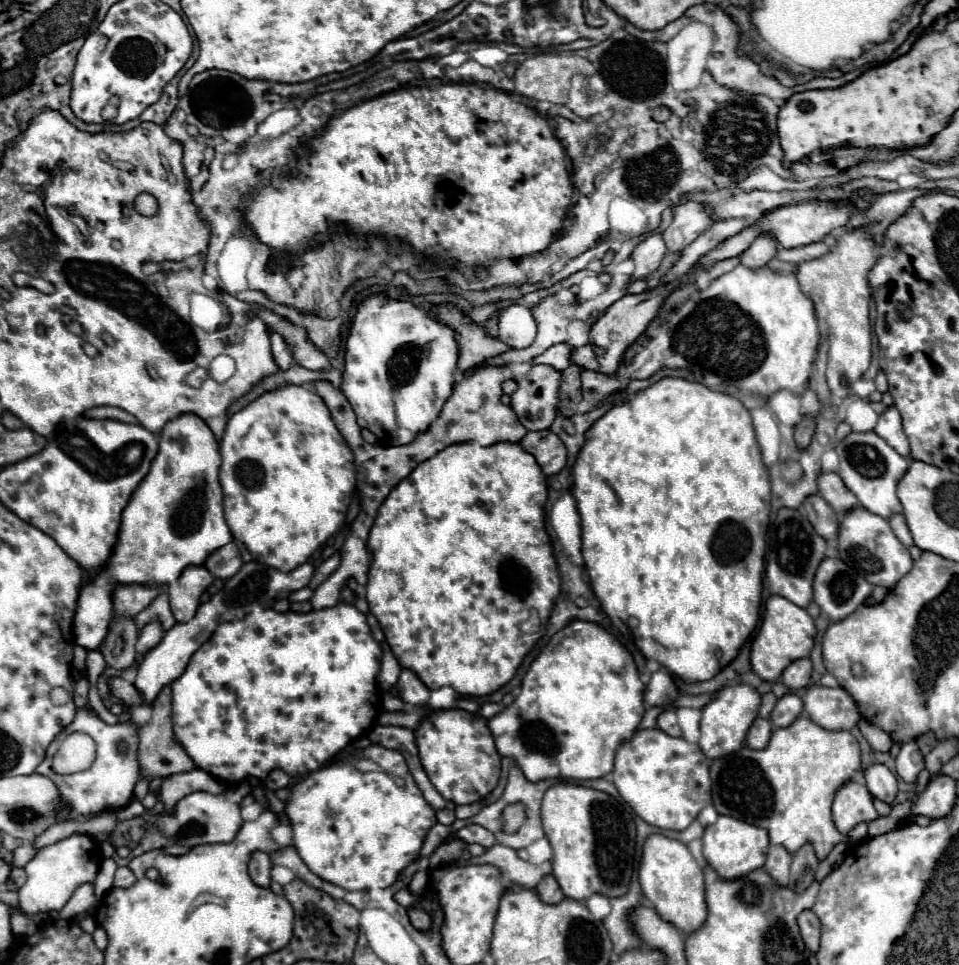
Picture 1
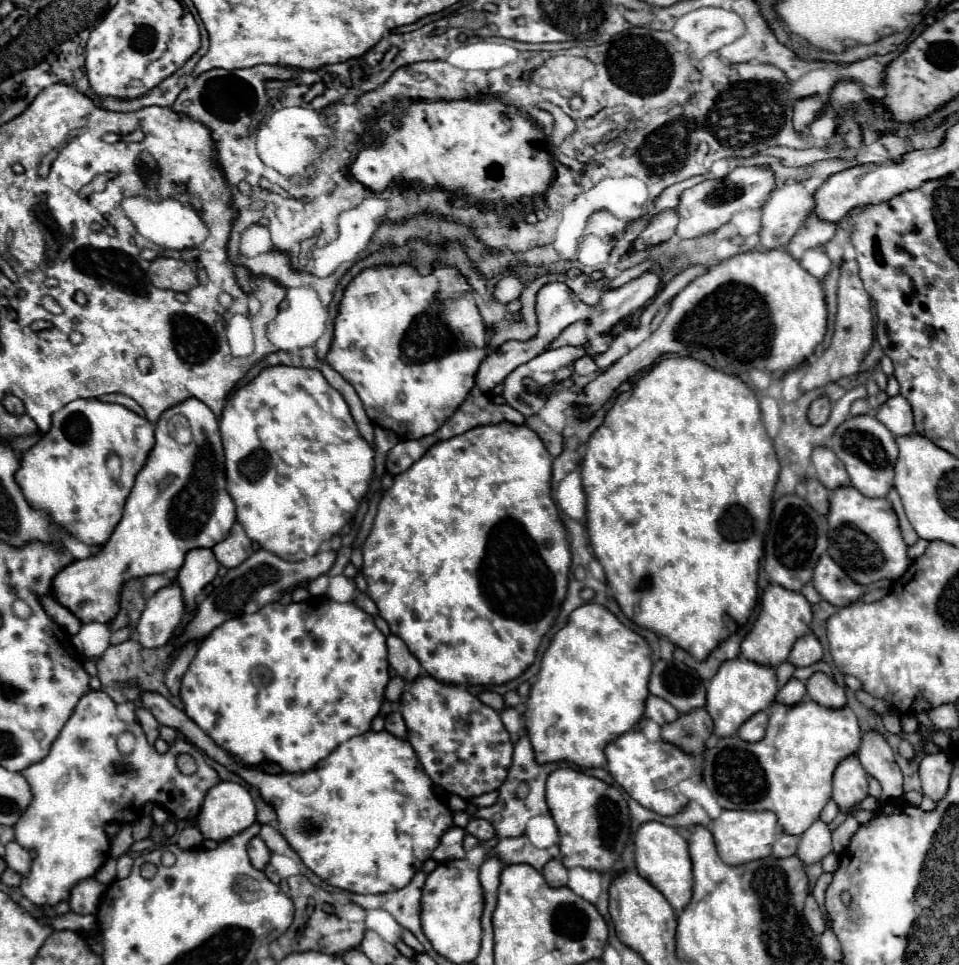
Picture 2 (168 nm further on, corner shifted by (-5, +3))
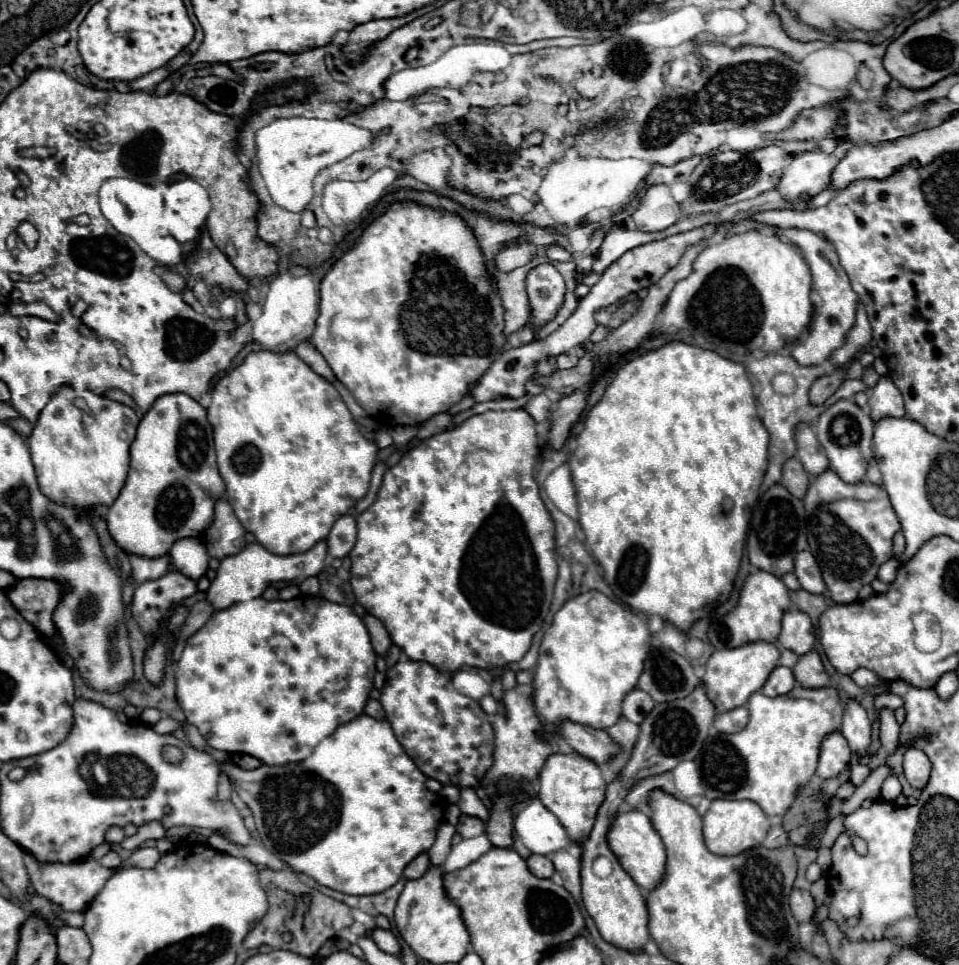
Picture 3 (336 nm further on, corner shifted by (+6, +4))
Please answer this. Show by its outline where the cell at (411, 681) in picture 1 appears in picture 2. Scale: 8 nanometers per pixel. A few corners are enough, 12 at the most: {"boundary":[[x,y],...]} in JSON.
{"boundary":[[395,634],[387,636],[389,664],[405,682],[421,674],[419,660]]}

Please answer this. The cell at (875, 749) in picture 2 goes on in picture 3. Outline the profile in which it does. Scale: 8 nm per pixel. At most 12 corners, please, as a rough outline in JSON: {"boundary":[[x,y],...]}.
{"boundary":[[856,701],[844,705],[840,733],[852,753],[868,755],[872,723]]}

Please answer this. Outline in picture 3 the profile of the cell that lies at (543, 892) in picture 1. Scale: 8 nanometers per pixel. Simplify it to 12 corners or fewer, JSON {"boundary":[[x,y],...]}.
{"boundary":[[532,855],[528,869],[540,879],[550,879],[554,865],[546,855]]}

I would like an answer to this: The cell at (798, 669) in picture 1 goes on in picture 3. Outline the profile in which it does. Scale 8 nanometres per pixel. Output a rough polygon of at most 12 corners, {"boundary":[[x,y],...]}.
{"boundary":[[788,611],[778,645],[806,655],[814,629],[806,613]]}

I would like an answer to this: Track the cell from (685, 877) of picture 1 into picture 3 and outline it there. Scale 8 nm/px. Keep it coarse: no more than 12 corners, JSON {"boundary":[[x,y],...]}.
{"boundary":[[618,813],[608,845],[648,893],[666,873],[650,817]]}

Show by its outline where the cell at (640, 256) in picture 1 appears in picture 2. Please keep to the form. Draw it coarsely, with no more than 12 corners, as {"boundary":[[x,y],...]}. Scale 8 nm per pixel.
{"boundary":[[667,208],[651,218],[641,232],[647,246],[661,244],[675,234],[679,216]]}

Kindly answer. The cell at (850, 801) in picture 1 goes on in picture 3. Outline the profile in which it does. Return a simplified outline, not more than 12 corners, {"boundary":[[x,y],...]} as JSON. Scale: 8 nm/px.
{"boundary":[[840,733],[822,741],[816,775],[838,777],[850,763],[848,743]]}

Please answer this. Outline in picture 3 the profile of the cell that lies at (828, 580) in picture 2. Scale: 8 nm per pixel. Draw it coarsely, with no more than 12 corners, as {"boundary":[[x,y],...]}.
{"boundary":[[810,551],[796,555],[794,575],[802,589],[824,595],[826,585]]}

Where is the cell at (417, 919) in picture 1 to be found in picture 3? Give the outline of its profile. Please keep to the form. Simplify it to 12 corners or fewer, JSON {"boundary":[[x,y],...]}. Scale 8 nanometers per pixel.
{"boundary":[[426,853],[418,857],[404,869],[408,879],[422,877],[430,859]]}

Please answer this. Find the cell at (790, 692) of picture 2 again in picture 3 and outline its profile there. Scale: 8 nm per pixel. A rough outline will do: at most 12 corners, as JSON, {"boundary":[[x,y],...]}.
{"boundary":[[776,667],[764,683],[766,697],[788,695],[796,685],[792,669]]}

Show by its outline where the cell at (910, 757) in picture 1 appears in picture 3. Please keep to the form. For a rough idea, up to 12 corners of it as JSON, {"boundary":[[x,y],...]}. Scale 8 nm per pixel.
{"boundary":[[894,711],[880,715],[880,749],[870,769],[876,769],[900,745],[900,725]]}

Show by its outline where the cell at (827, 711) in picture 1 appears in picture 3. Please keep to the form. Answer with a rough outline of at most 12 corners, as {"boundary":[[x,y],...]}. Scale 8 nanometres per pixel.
{"boundary":[[816,651],[800,657],[792,671],[806,689],[822,689],[828,675]]}

